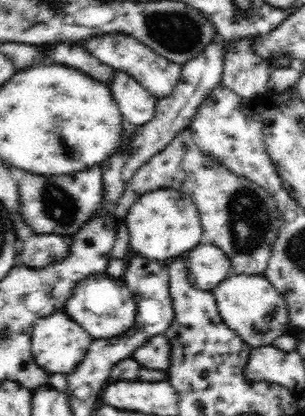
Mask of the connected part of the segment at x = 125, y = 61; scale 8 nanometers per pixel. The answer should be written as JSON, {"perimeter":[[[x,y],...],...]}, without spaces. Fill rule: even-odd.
{"perimeter":[[[122,33],[98,35],[85,39],[83,45],[86,51],[92,53],[100,62],[111,66],[116,71],[124,71],[133,76],[138,83],[157,98],[170,96],[180,82],[180,76],[182,76],[181,64],[153,52],[133,36]]]}

